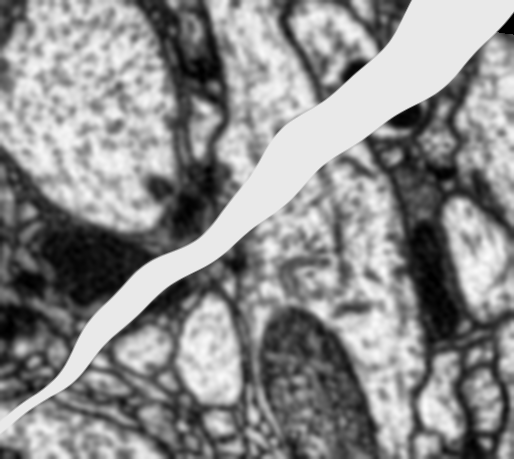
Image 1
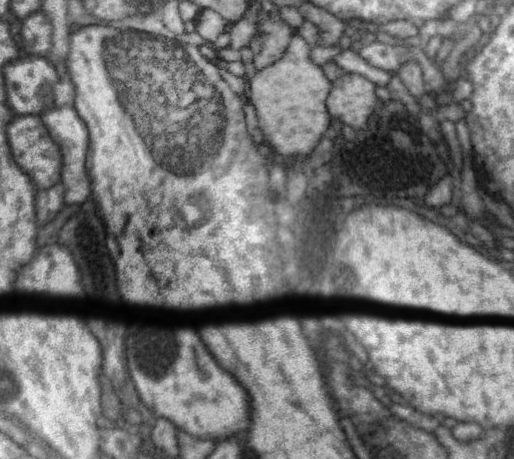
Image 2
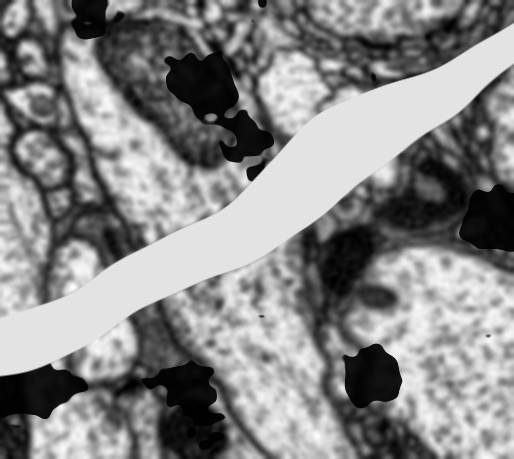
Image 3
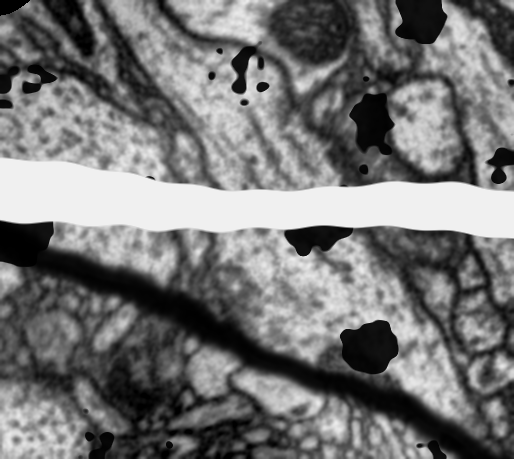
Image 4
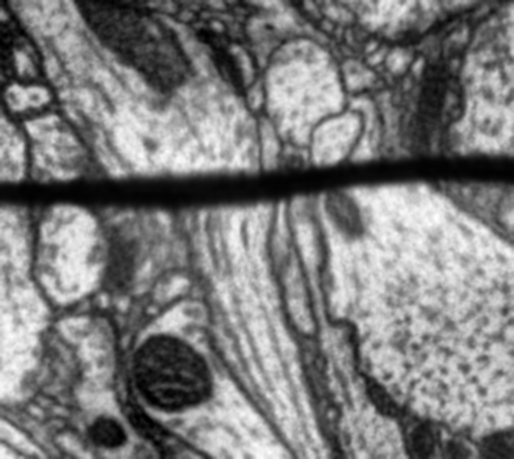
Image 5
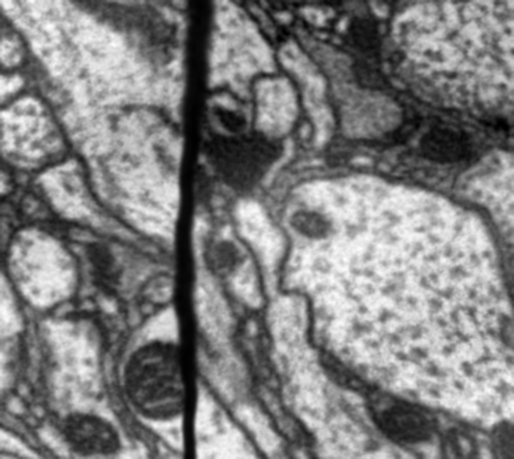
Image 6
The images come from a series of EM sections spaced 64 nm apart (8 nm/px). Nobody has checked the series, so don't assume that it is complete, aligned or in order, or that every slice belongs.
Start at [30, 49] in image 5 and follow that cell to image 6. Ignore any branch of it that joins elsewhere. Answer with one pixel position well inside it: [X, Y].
[12, 54]

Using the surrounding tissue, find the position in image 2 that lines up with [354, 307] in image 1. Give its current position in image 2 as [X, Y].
[145, 203]

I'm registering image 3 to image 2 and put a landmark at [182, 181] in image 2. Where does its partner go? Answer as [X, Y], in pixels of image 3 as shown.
[207, 178]

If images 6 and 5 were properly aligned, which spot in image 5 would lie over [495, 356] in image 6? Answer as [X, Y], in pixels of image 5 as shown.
[508, 378]

